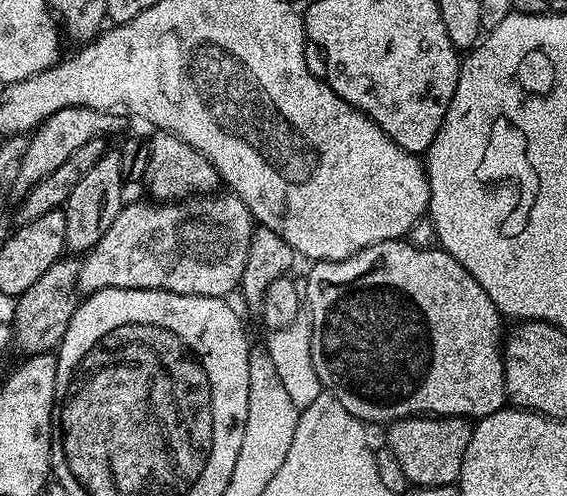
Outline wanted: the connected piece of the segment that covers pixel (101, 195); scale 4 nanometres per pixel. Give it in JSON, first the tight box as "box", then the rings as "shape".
{"box":[64,153,124,252],"shape":[[[118,153],[102,155],[100,161],[96,161],[96,165],[92,165],[92,169],[88,169],[88,173],[84,173],[84,177],[80,177],[80,181],[76,181],[76,189],[72,189],[68,201],[64,204],[66,213],[64,237],[67,252],[91,251],[96,245],[96,241],[100,241],[100,237],[104,237],[104,233],[108,233],[108,225],[112,225],[112,221],[116,221],[116,217],[124,206],[122,187],[124,188],[122,156]]]}

